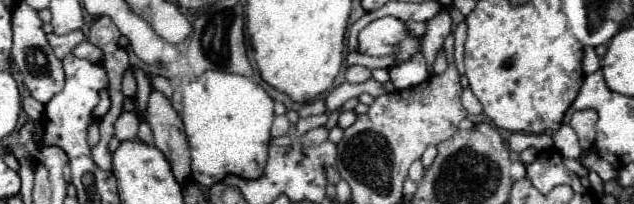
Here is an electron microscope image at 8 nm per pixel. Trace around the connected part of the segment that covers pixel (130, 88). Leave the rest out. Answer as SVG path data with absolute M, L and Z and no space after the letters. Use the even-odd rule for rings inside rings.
M129 67L123 75L123 95L127 97L135 97L137 85L135 85L135 77L133 77L133 67Z

